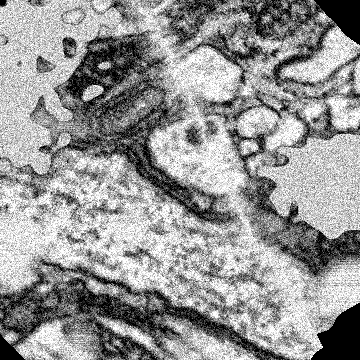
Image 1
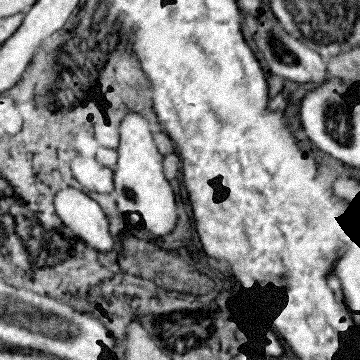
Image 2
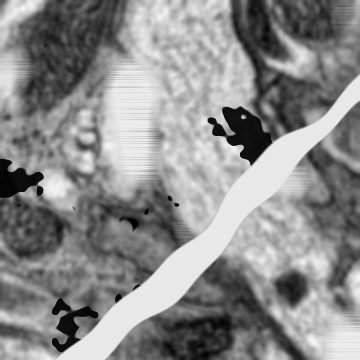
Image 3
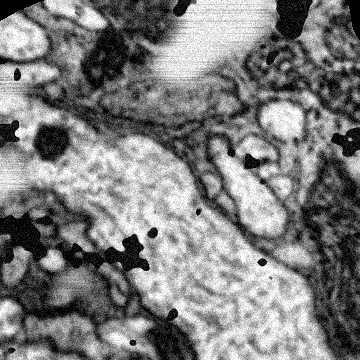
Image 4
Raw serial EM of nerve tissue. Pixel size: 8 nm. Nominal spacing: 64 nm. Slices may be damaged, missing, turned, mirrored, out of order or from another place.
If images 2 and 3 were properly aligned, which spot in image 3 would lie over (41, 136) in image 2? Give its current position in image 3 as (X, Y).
(29, 124)

